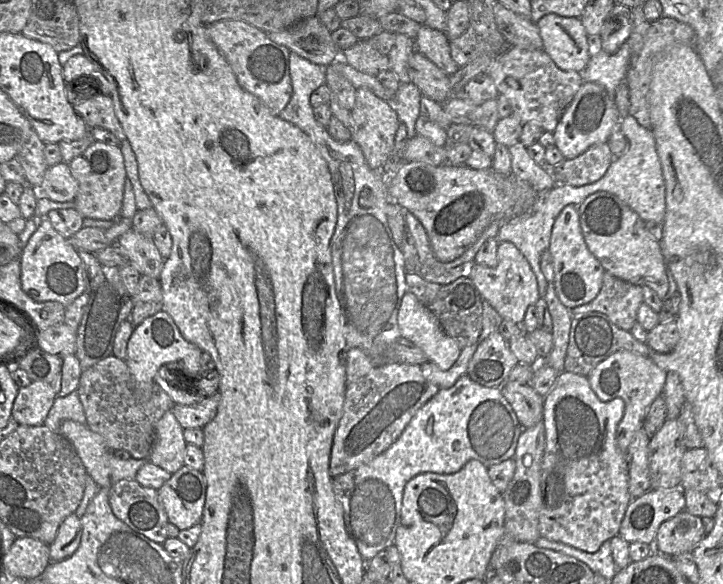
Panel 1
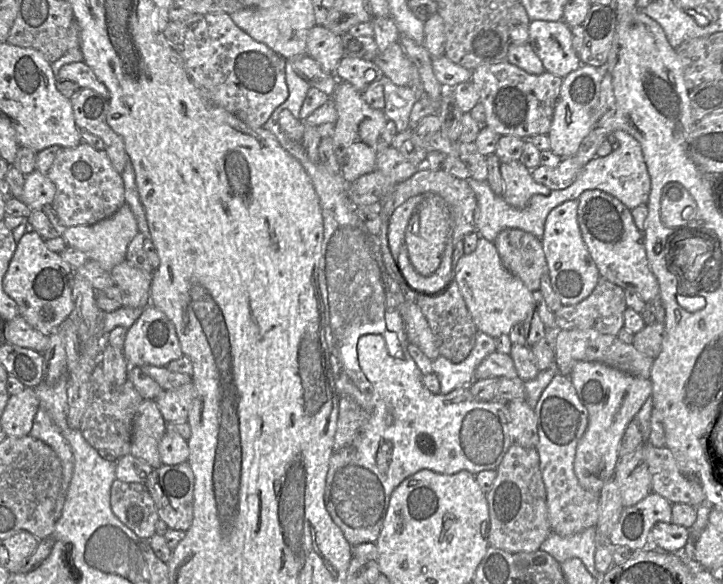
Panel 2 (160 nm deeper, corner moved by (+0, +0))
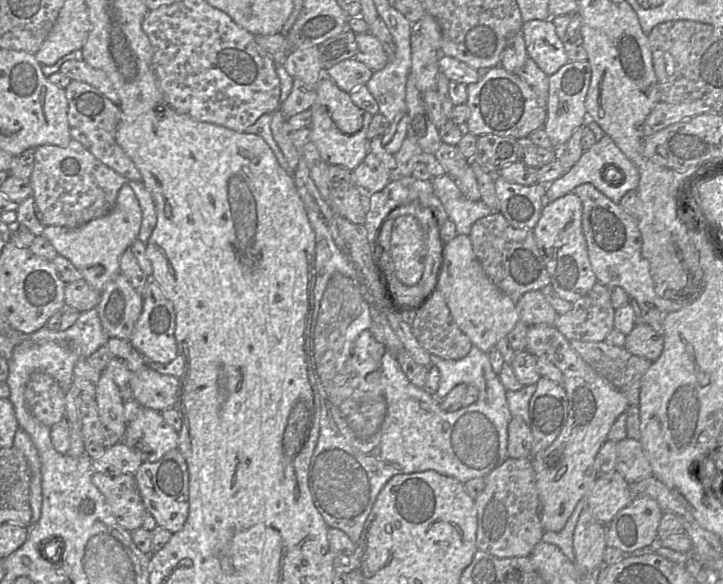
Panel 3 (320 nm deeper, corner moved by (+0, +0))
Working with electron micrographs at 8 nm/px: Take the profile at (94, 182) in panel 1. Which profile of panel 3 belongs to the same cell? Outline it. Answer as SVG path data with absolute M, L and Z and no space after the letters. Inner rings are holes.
M72 139L66 147L36 147L34 168L29 178L32 196L44 225L64 228L76 228L108 214L116 203L119 190L127 181Z

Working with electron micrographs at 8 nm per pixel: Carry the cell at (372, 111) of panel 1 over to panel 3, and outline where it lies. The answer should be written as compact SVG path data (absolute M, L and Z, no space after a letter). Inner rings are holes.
M324 76L316 83L317 99L309 108L311 110L311 142L313 142L322 159L329 165L338 165L353 170L360 165L369 153L367 131L373 115L356 106L349 93L341 90L330 78Z

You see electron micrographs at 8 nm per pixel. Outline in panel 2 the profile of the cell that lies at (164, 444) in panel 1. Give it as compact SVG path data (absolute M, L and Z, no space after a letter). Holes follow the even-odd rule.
M143 399L133 421L130 453L147 462L151 467L163 465L158 452L158 444L167 431L155 400Z

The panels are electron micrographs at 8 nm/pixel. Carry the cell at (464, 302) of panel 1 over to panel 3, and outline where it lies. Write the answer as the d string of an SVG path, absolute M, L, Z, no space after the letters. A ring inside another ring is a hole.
M438 291L415 313L411 329L426 351L442 359L462 359L473 346L455 323L443 295Z

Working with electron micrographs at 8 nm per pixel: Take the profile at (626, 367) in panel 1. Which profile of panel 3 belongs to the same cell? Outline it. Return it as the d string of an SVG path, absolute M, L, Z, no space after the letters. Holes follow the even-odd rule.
M530 325L525 350L535 357L546 358L560 369L568 400L567 419L558 437L549 447L530 456L541 502L542 526L545 532L558 532L597 480L595 457L607 441L612 425L627 410L629 403L623 393L581 358L555 326Z

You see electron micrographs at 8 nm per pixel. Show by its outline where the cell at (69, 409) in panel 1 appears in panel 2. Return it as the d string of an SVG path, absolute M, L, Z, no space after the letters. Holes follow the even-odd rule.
M44 408L37 411L29 436L44 442L55 451L63 468L62 487L67 491L74 469L73 454L60 428L55 425Z

